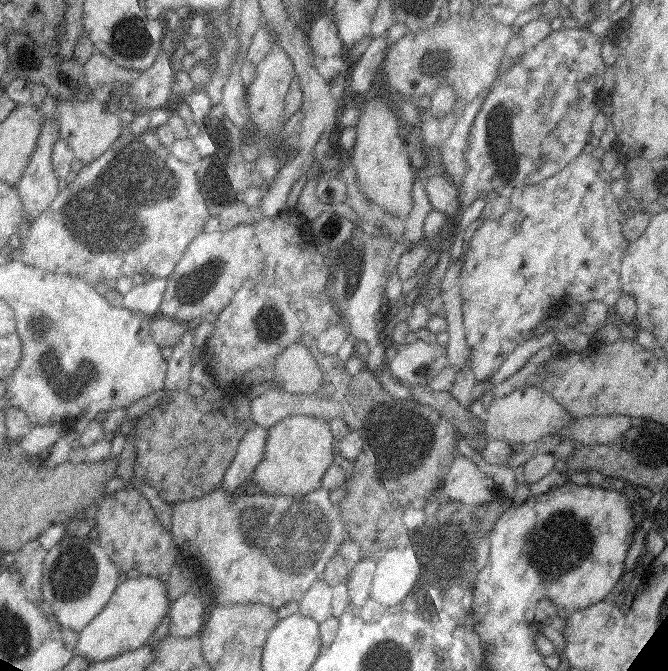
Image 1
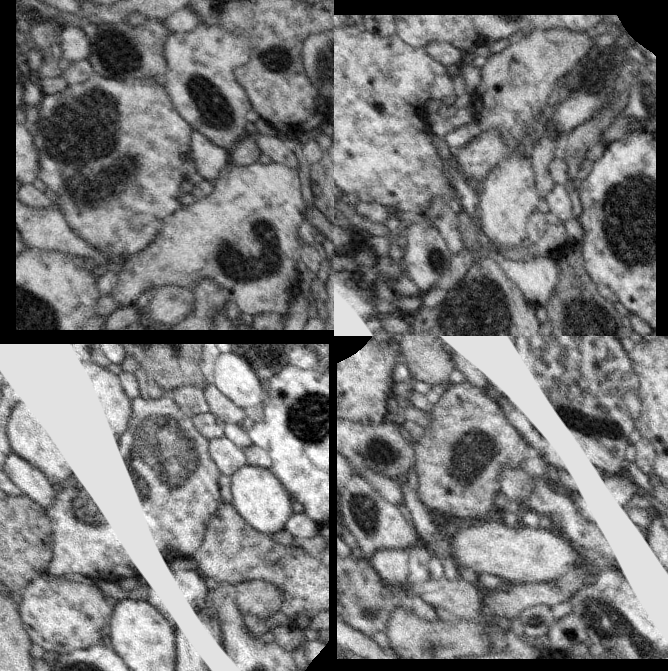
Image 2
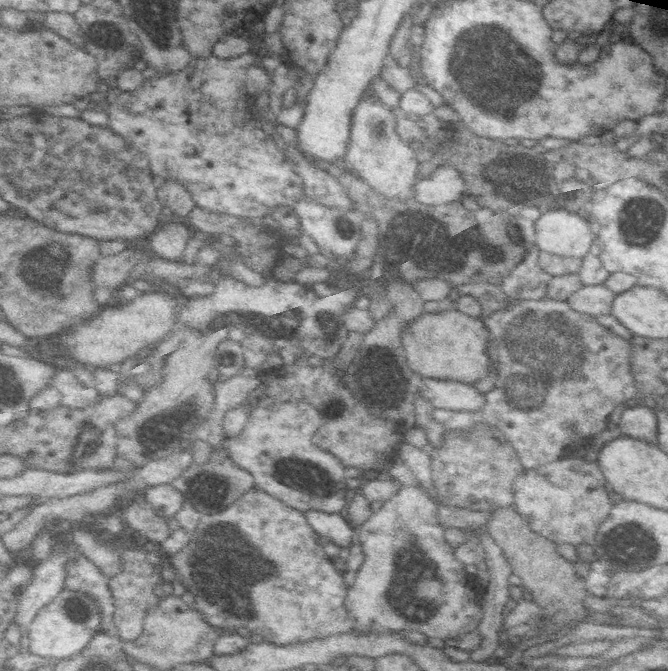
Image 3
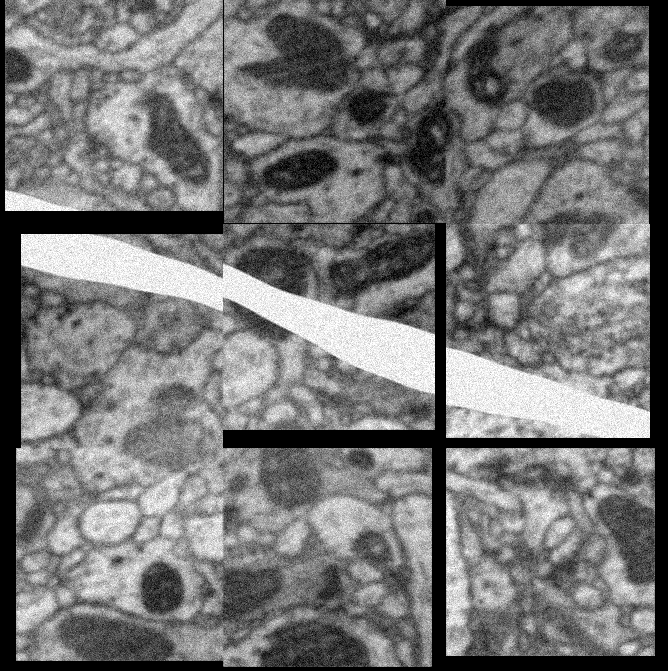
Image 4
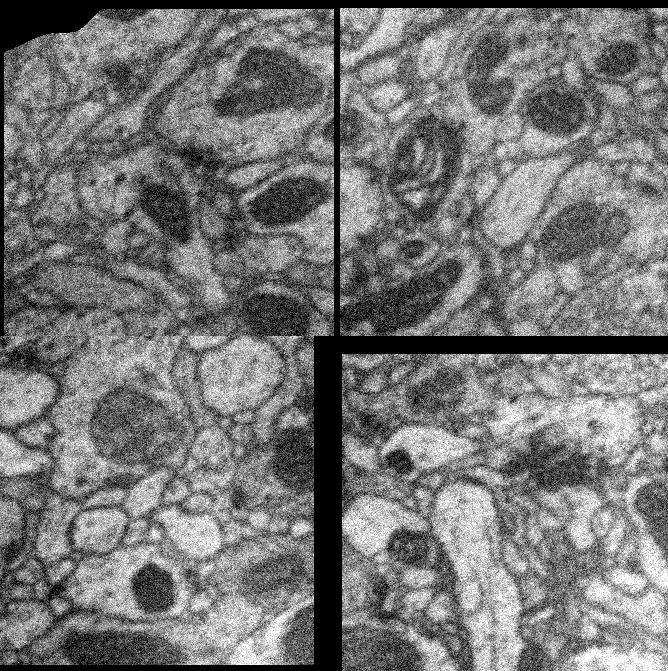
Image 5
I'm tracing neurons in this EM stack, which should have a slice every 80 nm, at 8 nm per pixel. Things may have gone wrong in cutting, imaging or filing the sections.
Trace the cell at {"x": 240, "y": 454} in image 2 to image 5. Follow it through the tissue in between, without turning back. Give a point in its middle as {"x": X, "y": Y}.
{"x": 143, "y": 496}

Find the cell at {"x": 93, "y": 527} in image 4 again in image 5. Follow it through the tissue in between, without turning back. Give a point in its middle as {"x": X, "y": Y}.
{"x": 94, "y": 530}

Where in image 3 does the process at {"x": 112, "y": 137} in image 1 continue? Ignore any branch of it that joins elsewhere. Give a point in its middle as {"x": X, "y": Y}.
{"x": 176, "y": 634}

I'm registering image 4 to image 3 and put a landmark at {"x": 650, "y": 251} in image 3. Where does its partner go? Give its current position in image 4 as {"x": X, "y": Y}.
{"x": 136, "y": 572}

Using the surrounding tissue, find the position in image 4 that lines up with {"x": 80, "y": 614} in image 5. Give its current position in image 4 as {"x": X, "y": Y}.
{"x": 89, "y": 603}

